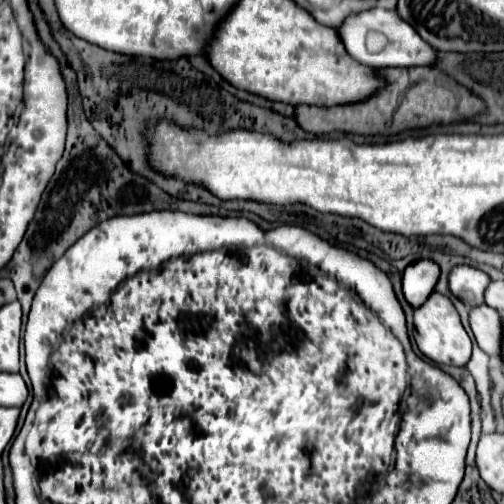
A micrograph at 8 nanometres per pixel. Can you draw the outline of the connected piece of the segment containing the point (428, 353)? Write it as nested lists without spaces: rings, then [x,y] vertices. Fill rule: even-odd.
[[[432,292],[430,298],[414,312],[414,326],[418,332],[418,334],[414,334],[414,340],[418,344],[418,350],[426,358],[430,358],[436,364],[452,364],[452,366],[468,364],[470,352],[472,352],[472,340],[470,340],[468,332],[464,330],[460,316],[448,296]]]

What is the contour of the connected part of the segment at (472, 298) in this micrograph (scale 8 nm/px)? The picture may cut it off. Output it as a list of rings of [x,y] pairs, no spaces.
[[[456,266],[450,272],[450,290],[466,306],[474,308],[484,304],[484,292],[490,284],[490,276],[472,266]]]

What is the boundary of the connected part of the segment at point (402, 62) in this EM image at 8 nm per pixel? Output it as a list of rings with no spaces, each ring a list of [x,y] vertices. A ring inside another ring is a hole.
[[[366,10],[352,18],[346,18],[344,24],[338,28],[340,38],[344,40],[346,50],[358,62],[364,62],[372,68],[388,68],[388,66],[434,66],[438,60],[438,52],[428,46],[420,34],[408,22],[404,22],[396,10]],[[374,38],[382,38],[380,46],[374,46]]]

